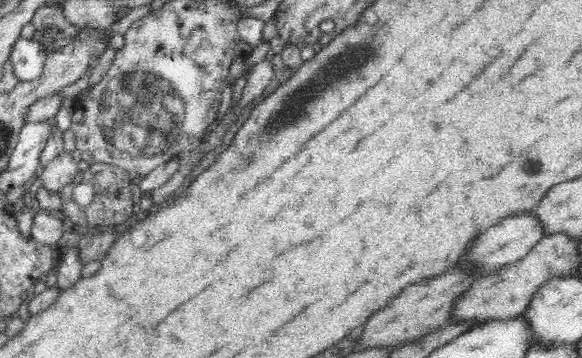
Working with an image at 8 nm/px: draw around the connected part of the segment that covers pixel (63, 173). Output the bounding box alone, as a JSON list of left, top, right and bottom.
[38,155,78,195]

